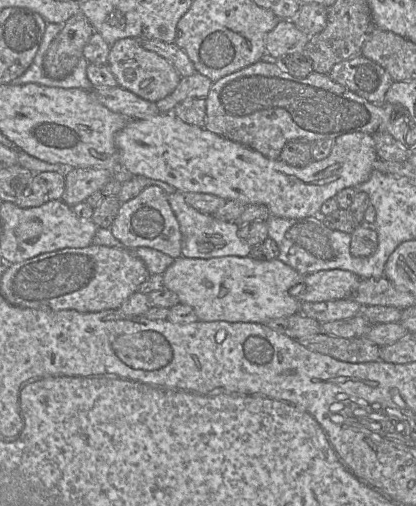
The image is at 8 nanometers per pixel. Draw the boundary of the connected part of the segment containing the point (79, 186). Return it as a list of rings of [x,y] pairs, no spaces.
[[[93,167],[68,168],[61,200],[71,207],[86,201],[90,195],[113,180],[113,173],[114,170]]]

